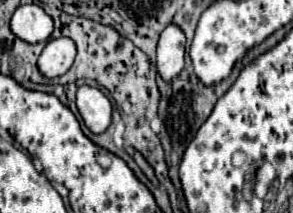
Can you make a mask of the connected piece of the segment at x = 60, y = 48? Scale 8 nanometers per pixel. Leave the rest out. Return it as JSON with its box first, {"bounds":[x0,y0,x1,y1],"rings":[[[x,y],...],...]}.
{"bounds":[37,38,77,78],"rings":[[[69,38],[49,40],[37,60],[37,68],[39,68],[41,76],[45,76],[45,78],[63,76],[71,68],[75,54],[77,54],[77,50],[75,50],[73,40],[69,40]]]}

